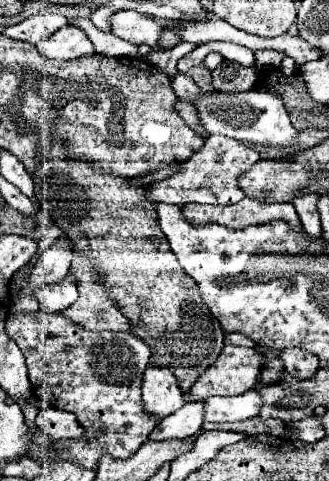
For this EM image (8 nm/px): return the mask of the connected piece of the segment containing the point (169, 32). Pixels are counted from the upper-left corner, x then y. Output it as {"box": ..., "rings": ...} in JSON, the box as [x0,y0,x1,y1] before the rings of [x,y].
{"box":[159,20,183,50],"rings":[[[173,20],[173,22],[175,22],[173,26],[163,28],[163,32],[161,32],[161,48],[159,50],[169,50],[169,48],[173,48],[173,46],[177,46],[181,42],[181,36],[177,34],[175,26],[177,26],[177,22],[183,22],[183,20]]]}

